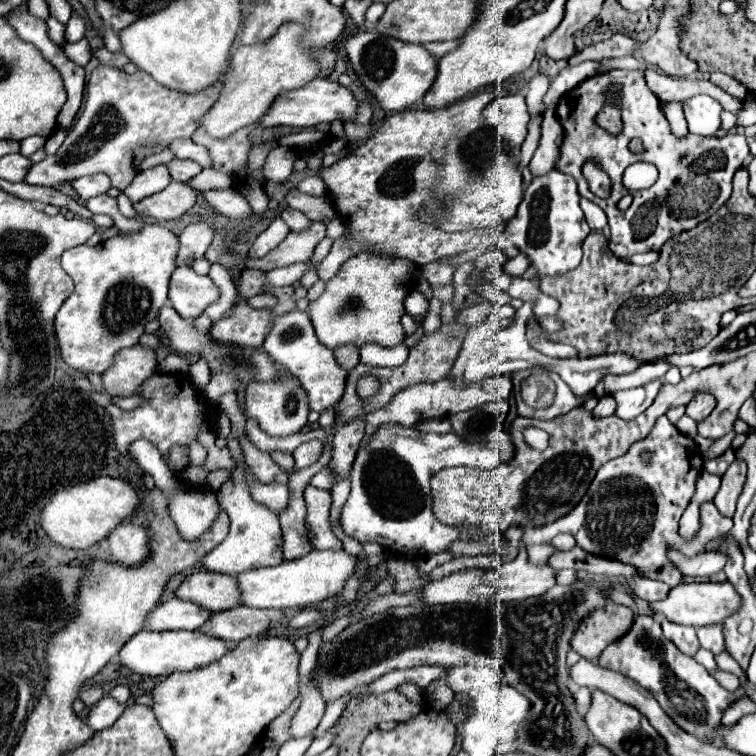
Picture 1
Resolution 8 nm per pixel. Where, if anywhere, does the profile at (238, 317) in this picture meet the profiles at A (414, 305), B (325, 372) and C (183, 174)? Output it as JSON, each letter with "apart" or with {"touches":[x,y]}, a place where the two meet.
{"A":"apart","B":{"touches":[269,331]},"C":"apart"}

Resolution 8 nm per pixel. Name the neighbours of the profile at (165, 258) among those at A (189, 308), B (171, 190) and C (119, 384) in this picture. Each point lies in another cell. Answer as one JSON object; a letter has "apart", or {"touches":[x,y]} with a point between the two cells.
{"A":{"touches":[168,284]},"B":{"touches":[156,221]},"C":{"touches":[115,356]}}

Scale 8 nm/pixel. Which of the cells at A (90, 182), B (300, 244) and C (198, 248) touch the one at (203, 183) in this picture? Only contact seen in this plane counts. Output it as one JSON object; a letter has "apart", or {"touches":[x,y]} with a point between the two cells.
{"A":"apart","B":"apart","C":"apart"}

